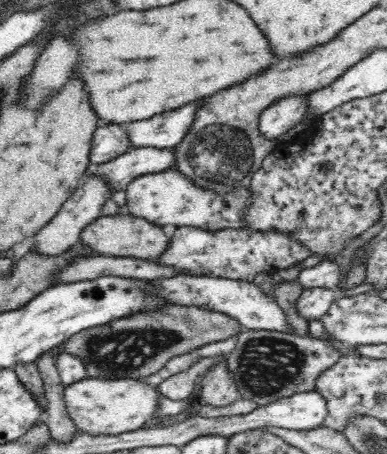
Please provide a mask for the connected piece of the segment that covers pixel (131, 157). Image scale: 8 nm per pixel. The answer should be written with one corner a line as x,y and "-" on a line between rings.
154,146
132,148
130,151
106,163
98,165
89,164
84,175
93,175
94,178
102,178
102,180
108,184
110,192
112,193
125,191
127,185
138,176
164,171
173,167
174,155
176,155
176,150
174,150
174,148
156,148

